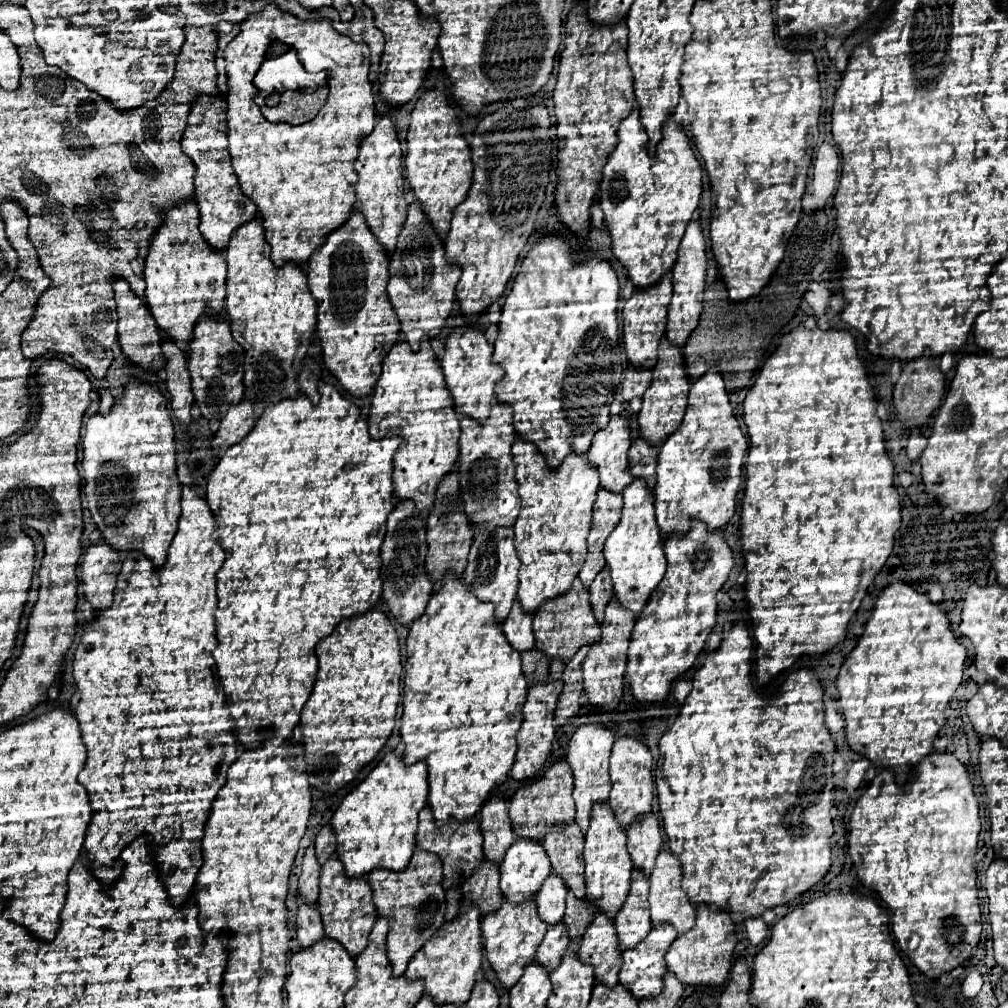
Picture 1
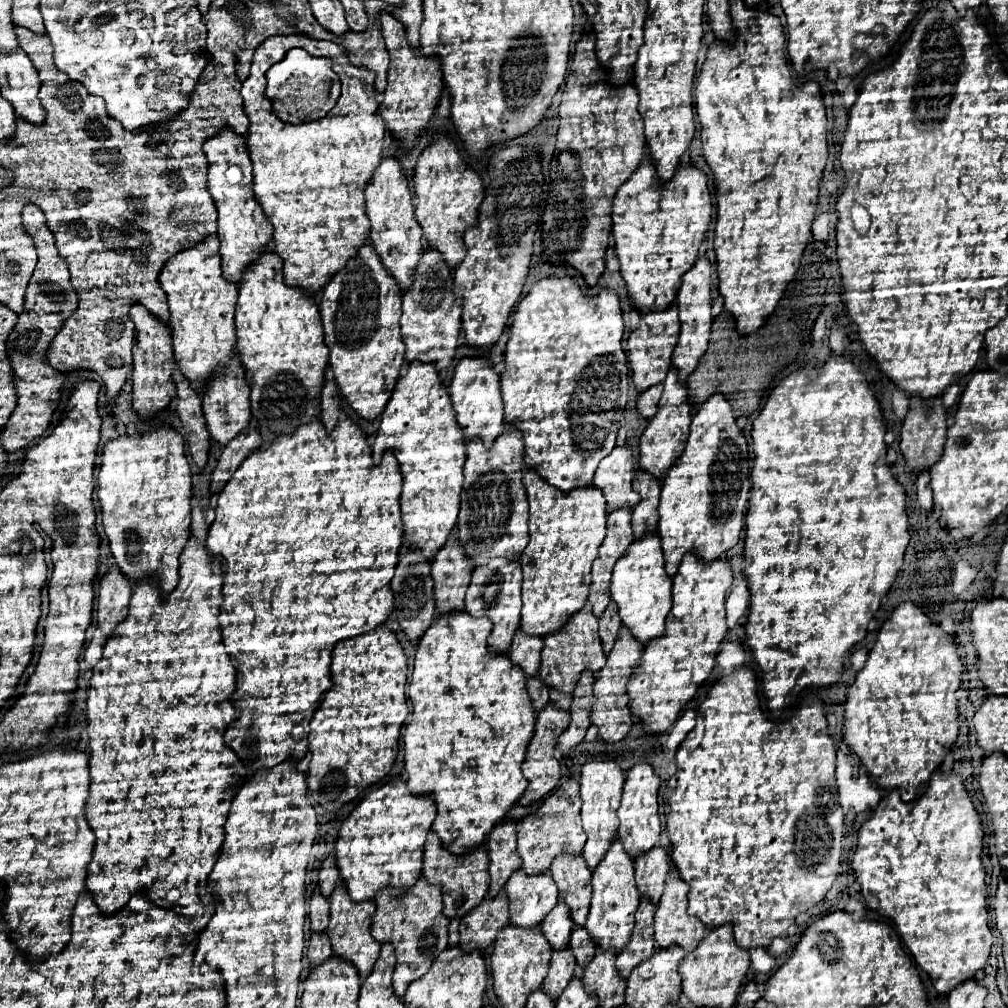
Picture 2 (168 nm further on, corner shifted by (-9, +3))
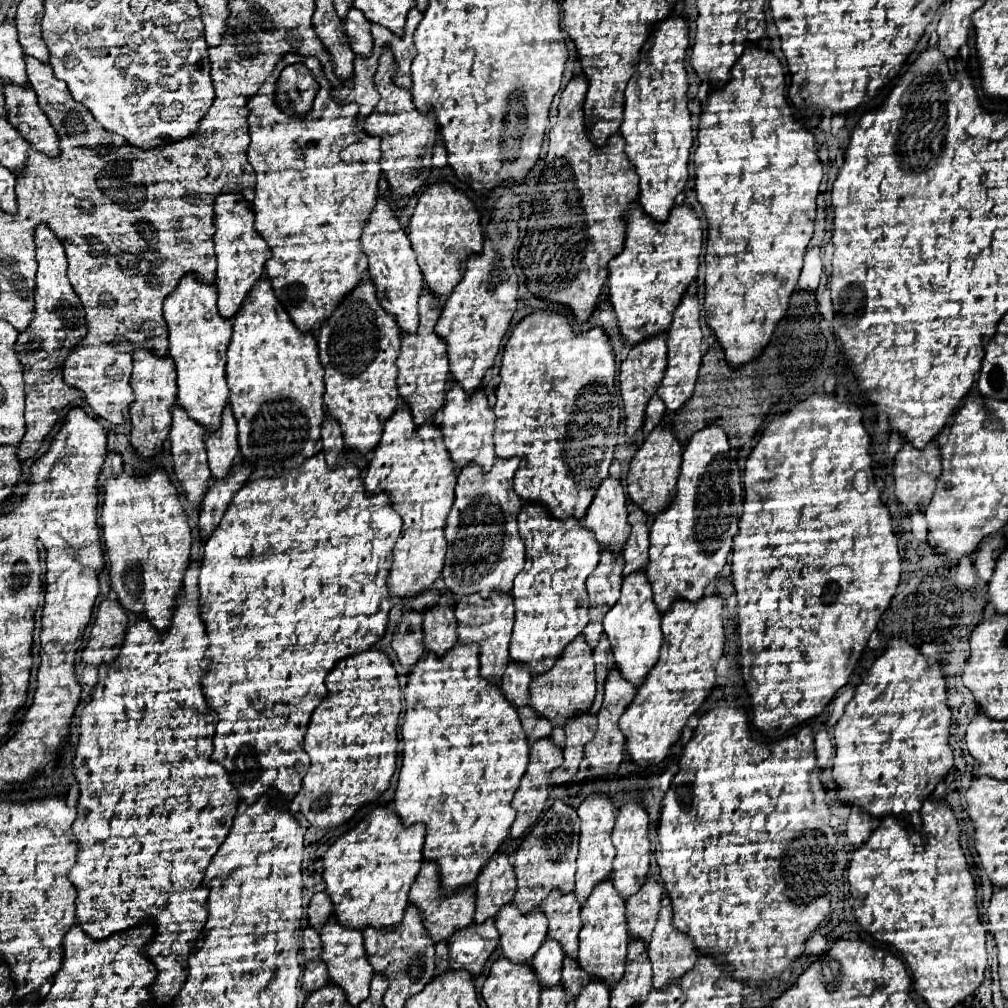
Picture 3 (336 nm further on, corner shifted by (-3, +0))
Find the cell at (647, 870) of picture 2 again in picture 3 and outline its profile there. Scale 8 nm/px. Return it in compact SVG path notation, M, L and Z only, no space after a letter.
M648 878L640 892L626 902L626 918L628 918L628 932L630 938L642 940L644 944L650 942L652 930L658 920L660 902L662 902L664 888L654 878Z

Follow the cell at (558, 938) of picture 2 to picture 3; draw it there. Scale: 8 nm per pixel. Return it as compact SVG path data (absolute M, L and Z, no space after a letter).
M544 942L544 946L532 958L532 970L542 988L552 988L560 982L564 952L560 950L558 942Z

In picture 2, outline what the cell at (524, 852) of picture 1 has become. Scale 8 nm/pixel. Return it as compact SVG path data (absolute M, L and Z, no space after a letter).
M516 869L504 889L510 899L510 923L520 927L536 927L558 903L558 887L550 871L526 875L524 869Z

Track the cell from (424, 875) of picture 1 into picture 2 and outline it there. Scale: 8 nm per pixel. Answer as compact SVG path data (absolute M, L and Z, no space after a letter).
M420 877L410 889L398 891L394 887L382 887L376 893L376 915L372 921L372 935L376 941L392 941L396 947L396 969L392 987L398 997L404 995L410 981L422 977L432 961L448 947L448 919L442 913L442 887L428 883Z

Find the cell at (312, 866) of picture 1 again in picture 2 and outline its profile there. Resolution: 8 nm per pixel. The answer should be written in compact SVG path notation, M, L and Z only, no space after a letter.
M314 889L310 897L310 929L312 931L326 931L328 929L328 899Z

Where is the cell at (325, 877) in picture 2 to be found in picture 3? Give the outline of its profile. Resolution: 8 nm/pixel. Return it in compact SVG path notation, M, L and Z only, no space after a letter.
M318 892L312 898L310 906L308 906L308 922L310 922L312 928L320 930L328 922L330 916L332 916L332 902L330 902L328 894L326 892Z

